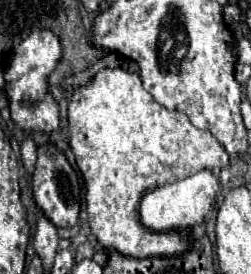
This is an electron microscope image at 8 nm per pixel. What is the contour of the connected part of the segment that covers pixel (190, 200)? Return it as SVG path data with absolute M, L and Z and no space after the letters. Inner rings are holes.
M200 170L184 180L174 184L150 190L142 196L142 204L138 208L140 220L146 228L154 232L184 232L196 224L202 224L206 214L212 210L216 192L220 190L220 182L214 178L210 170Z

